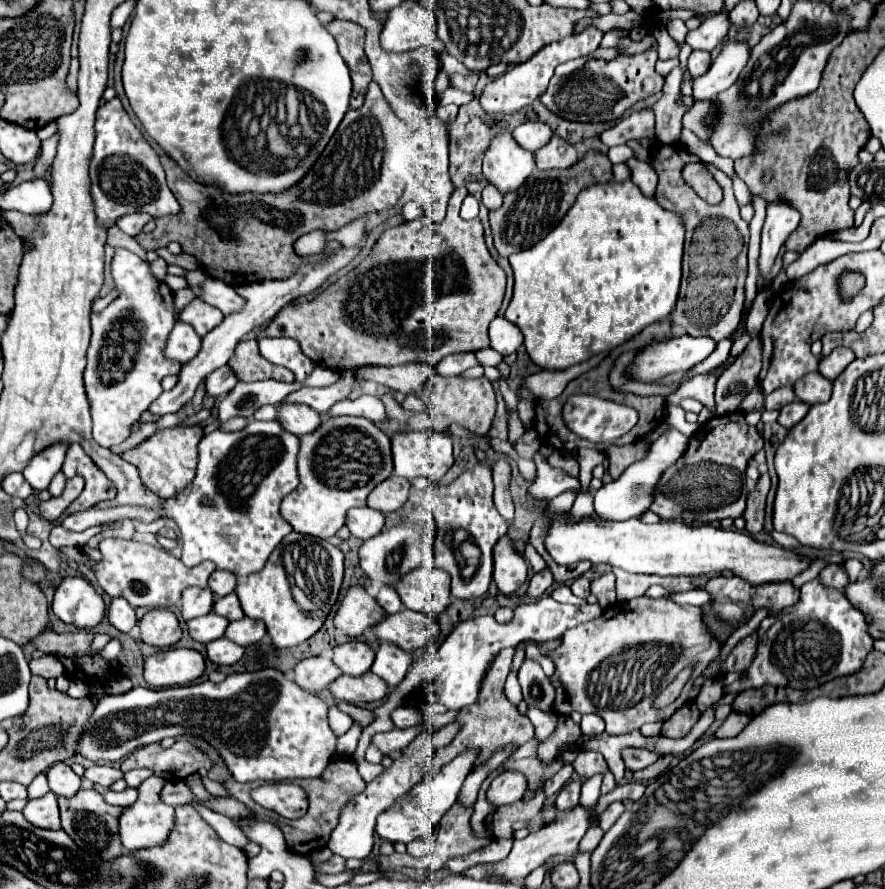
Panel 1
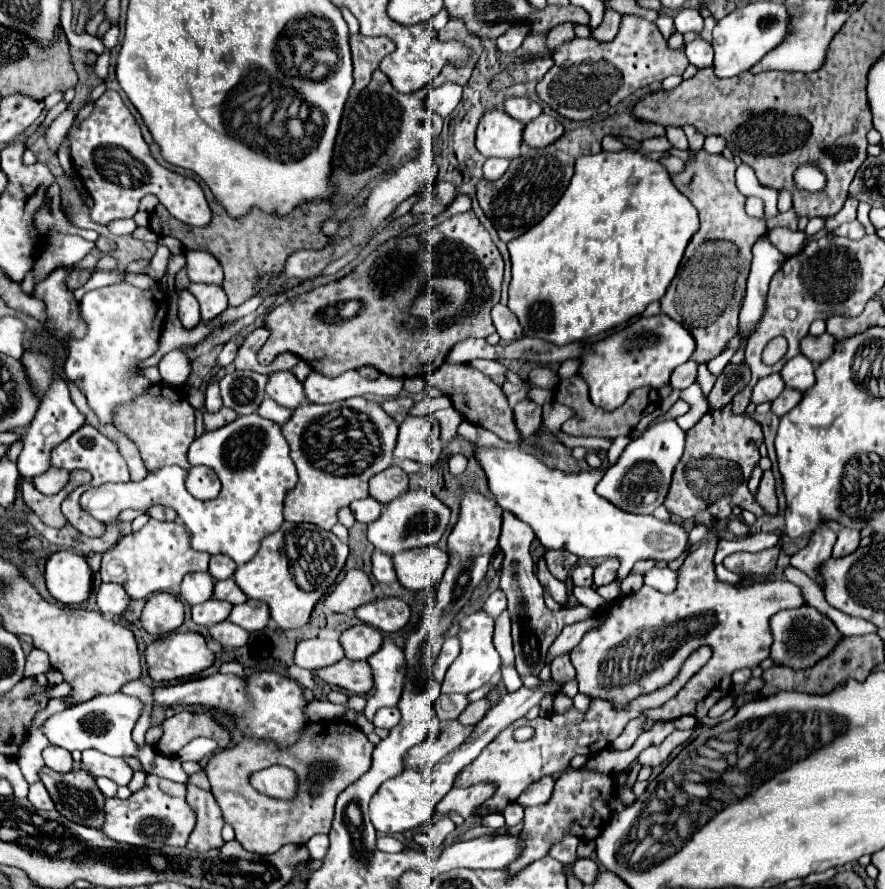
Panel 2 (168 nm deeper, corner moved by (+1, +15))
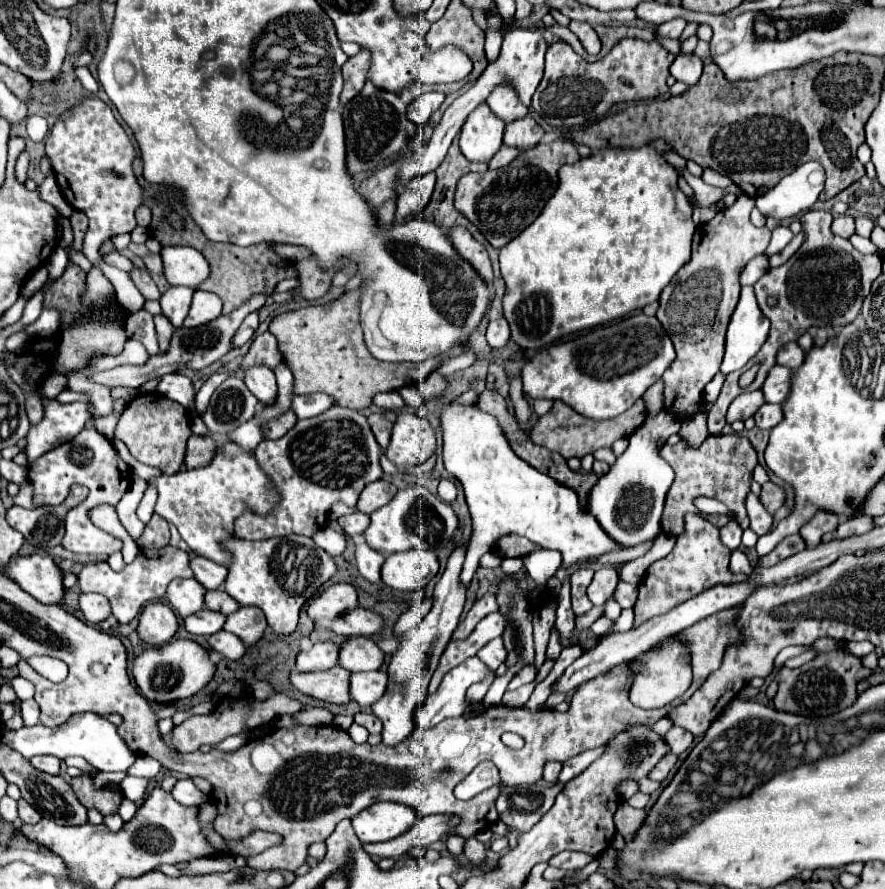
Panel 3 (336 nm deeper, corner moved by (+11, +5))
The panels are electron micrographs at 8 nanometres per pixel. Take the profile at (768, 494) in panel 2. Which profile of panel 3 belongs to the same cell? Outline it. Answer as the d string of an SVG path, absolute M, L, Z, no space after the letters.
M766 482L766 484L762 486L760 500L762 500L762 504L766 506L766 510L768 510L770 514L774 514L774 512L784 504L784 498L786 498L786 494L784 494L784 490L782 490L780 486L776 486L776 484L772 484L772 482Z

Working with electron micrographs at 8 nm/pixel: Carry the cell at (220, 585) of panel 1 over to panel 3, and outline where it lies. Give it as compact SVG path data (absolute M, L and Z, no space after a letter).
M192 556L190 568L194 572L194 578L206 588L206 590L218 590L222 582L226 580L226 566L216 564L210 558L204 556Z

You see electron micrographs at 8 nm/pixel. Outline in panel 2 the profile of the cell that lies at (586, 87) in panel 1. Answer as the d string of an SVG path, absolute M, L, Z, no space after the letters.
M624 14L620 36L612 42L576 38L554 52L554 66L538 82L536 92L550 108L570 120L588 120L610 112L618 102L638 88L662 82L672 74L682 74L688 60L682 52L670 50L658 28L636 14Z

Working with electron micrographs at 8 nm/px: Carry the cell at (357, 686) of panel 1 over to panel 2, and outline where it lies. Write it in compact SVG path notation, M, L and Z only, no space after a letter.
M342 658L340 662L336 662L332 666L320 668L316 672L316 676L320 680L324 680L326 684L334 684L352 694L368 694L374 688L372 670L366 660L350 662L348 658Z

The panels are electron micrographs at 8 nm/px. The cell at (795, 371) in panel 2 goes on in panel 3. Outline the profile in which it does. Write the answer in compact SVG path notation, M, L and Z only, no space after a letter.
M774 366L768 374L768 378L762 384L762 394L766 402L782 404L788 398L790 392L790 370L784 366Z

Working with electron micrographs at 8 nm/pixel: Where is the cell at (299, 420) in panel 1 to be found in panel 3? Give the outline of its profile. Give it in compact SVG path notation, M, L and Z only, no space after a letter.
M250 366L248 370L244 370L242 374L244 384L248 386L248 390L264 404L274 402L278 396L276 390L276 378L274 372L268 366Z

